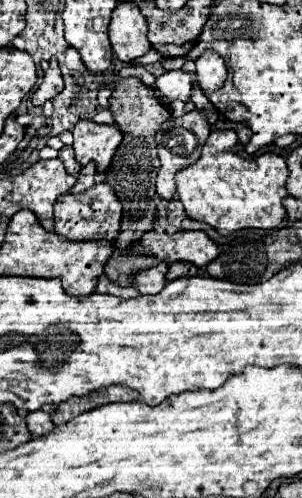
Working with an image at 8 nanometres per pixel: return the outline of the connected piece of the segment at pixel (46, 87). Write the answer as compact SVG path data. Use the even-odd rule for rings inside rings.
M52 57L52 59L50 59L50 67L46 69L46 73L44 73L44 77L42 77L40 87L34 91L34 95L32 95L32 99L30 99L32 105L40 107L44 101L54 99L54 97L62 91L62 87L64 87L64 81L62 81L62 75L60 75L58 61L56 61L56 57Z

